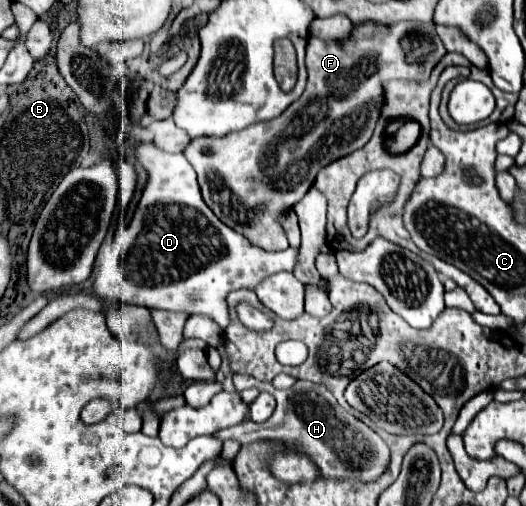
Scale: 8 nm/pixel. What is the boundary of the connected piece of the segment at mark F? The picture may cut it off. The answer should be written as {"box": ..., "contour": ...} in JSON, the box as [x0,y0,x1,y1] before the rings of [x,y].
{"box":[183,21,487,251],"contour":[[[401,21],[395,25],[363,23],[357,29],[353,29],[349,41],[323,41],[311,37],[307,43],[307,59],[305,59],[309,73],[307,89],[291,107],[285,109],[283,115],[265,123],[255,123],[243,131],[229,133],[225,137],[193,139],[183,149],[183,155],[197,173],[197,181],[205,203],[225,225],[245,235],[251,243],[269,251],[287,249],[289,245],[281,225],[277,223],[277,215],[283,209],[295,205],[309,191],[315,175],[325,165],[353,153],[355,149],[361,149],[367,143],[367,139],[371,139],[383,105],[381,83],[391,79],[427,81],[431,69],[447,53],[445,49],[465,55],[479,69],[487,69],[487,59],[481,53],[481,49],[473,41],[469,41],[459,29],[445,25],[437,25],[435,33],[433,23],[417,23],[417,21]]]}

